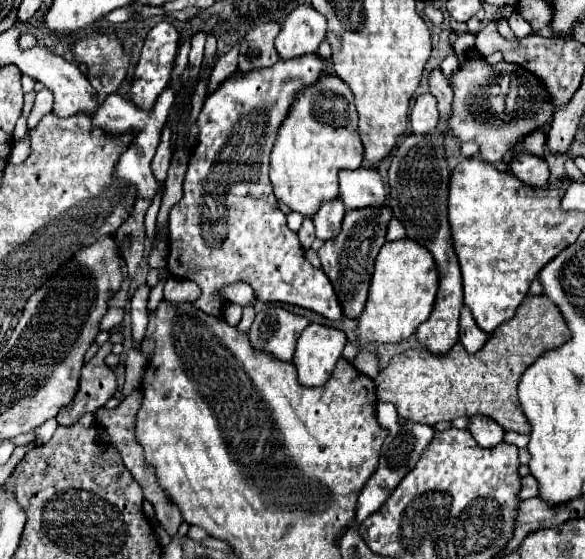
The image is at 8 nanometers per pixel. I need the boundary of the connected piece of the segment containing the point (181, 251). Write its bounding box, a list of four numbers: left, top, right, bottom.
[168,53,342,321]

